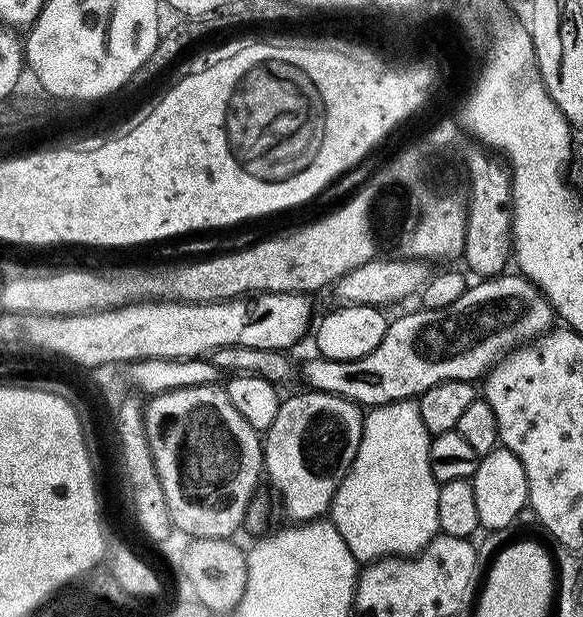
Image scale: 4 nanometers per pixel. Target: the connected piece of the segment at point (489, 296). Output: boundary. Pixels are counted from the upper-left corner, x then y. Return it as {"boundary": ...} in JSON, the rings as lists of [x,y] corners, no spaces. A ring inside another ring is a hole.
{"boundary":[[[503,273],[497,278],[483,278],[476,285],[467,286],[466,292],[452,305],[439,311],[417,309],[402,315],[399,319],[391,318],[386,324],[384,341],[364,357],[356,361],[332,361],[313,357],[302,367],[306,378],[305,386],[315,391],[339,395],[357,403],[363,409],[383,407],[401,399],[414,399],[422,395],[432,385],[440,385],[453,379],[478,381],[499,363],[505,355],[524,343],[532,343],[539,335],[545,335],[556,323],[556,312],[546,300],[546,296],[521,273]]]}

